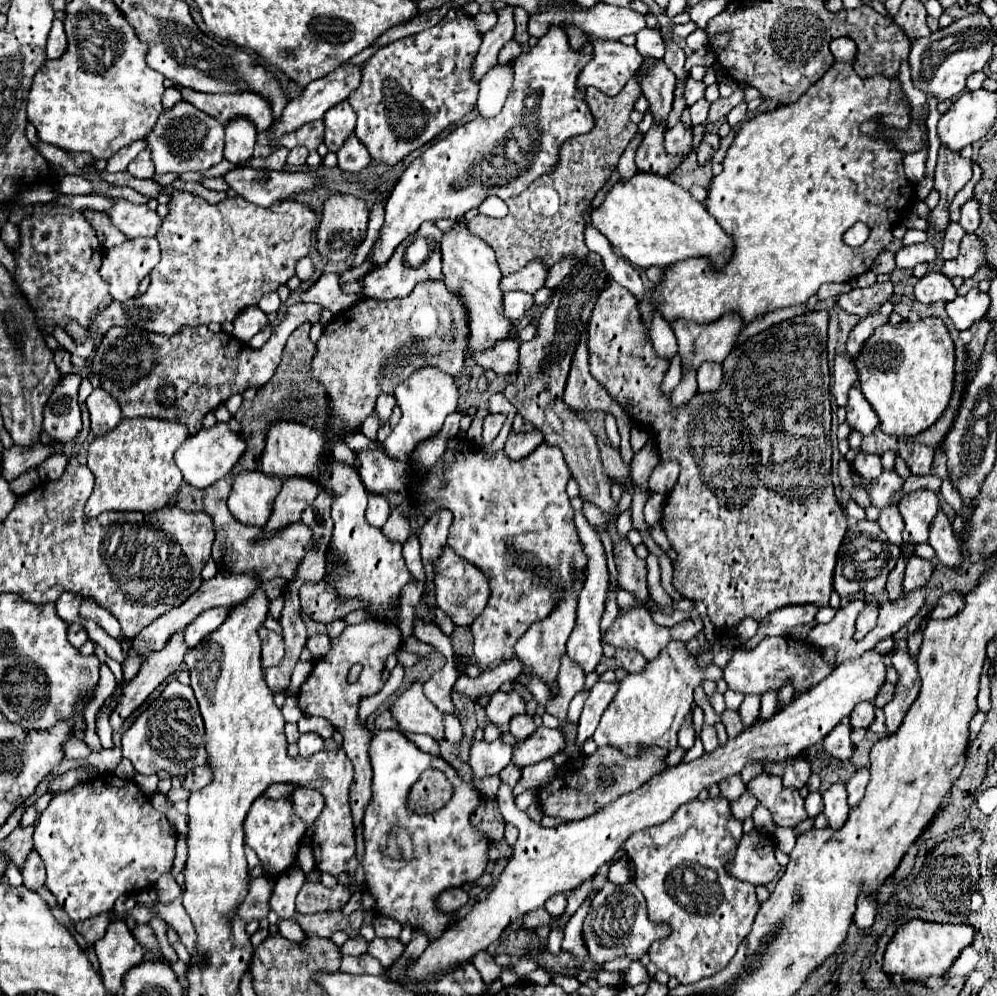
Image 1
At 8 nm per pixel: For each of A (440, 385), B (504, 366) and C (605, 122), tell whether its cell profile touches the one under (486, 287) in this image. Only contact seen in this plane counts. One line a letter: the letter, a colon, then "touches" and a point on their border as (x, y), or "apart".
A: apart
B: touches (490, 348)
C: touches (488, 245)

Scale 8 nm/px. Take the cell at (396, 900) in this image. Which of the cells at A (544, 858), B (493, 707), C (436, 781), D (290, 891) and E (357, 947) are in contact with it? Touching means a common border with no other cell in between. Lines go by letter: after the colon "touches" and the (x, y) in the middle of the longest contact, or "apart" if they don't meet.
A: touches (444, 932)
B: apart
C: touches (416, 782)
D: apart
E: apart

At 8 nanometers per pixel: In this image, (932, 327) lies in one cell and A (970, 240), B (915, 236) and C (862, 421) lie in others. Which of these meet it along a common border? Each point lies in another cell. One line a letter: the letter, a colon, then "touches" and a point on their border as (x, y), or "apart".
A: apart
B: apart
C: touches (869, 403)

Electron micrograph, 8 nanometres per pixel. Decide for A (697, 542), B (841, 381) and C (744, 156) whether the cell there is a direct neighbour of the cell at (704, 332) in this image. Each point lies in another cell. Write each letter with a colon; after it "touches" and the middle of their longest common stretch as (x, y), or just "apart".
A: touches (729, 353)
B: apart
C: touches (712, 320)

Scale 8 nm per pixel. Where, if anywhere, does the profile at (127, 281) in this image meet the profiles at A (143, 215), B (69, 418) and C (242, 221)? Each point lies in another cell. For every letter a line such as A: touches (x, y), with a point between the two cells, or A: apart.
A: touches (141, 236)
B: apart
C: touches (159, 256)

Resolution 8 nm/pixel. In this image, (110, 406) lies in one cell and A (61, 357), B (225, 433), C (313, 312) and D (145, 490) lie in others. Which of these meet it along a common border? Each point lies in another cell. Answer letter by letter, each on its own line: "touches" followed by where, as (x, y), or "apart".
A: apart
B: apart
C: touches (114, 399)
D: touches (112, 430)

